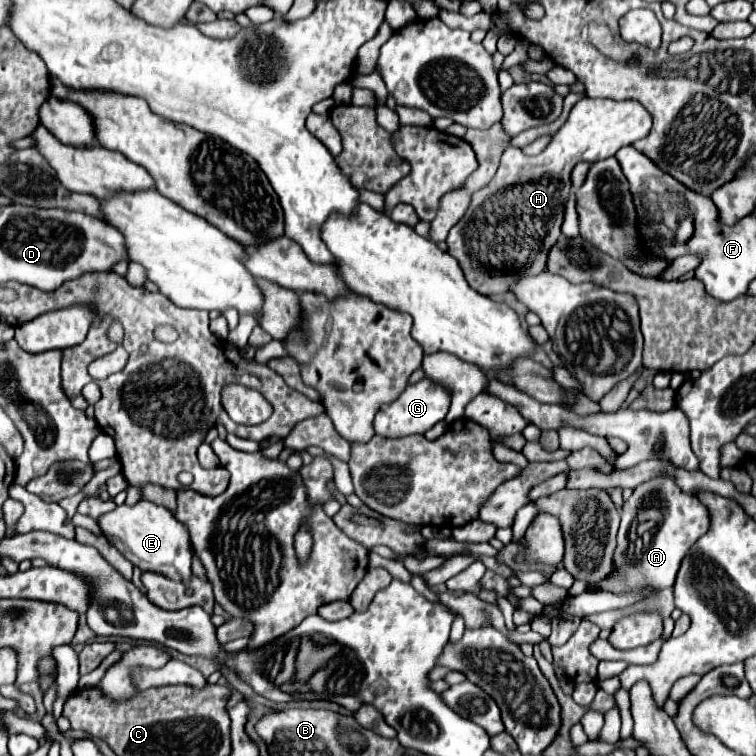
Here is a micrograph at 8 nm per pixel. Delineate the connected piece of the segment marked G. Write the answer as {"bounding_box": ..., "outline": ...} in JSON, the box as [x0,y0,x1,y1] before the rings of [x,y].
{"bounding_box":[375,380,449,438],"outline":[[[421,380],[413,386],[407,386],[393,402],[383,404],[375,416],[375,432],[385,438],[403,438],[411,434],[425,434],[433,424],[445,418],[449,410],[449,396],[445,396],[445,388],[437,388],[437,384],[429,384],[429,380]]]}

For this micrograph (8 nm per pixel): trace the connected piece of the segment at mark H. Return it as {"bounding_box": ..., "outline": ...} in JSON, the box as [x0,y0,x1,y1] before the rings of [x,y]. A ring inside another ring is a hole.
{"bounding_box":[447,100,651,296],"outline":[[[593,100],[577,102],[567,122],[555,132],[547,148],[537,156],[527,156],[521,148],[507,148],[501,156],[495,178],[485,190],[471,194],[471,204],[462,219],[449,231],[447,252],[459,260],[469,286],[483,296],[511,292],[511,286],[523,276],[541,274],[547,266],[551,248],[561,236],[565,204],[571,192],[571,172],[579,162],[599,162],[633,140],[647,136],[651,116],[641,104]],[[467,226],[467,236],[464,228]]]}

